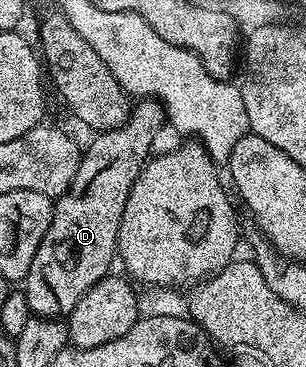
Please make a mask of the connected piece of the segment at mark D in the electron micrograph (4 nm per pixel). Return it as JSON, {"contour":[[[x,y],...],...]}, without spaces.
{"contour":[[[142,98],[131,107],[130,116],[119,128],[97,133],[94,141],[85,145],[76,178],[72,178],[68,190],[53,201],[52,222],[24,281],[33,315],[69,317],[76,302],[80,302],[96,282],[111,275],[110,263],[116,260],[118,231],[128,194],[143,166],[151,159],[150,147],[166,123],[163,103],[155,98]]]}

